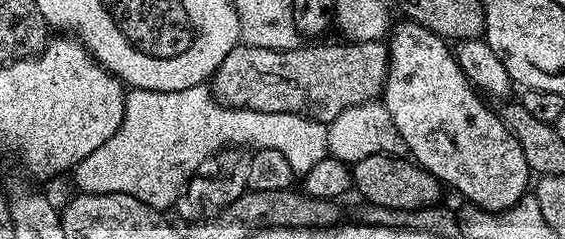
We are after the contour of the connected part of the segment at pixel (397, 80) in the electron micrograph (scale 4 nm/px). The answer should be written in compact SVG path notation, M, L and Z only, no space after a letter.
M412 20L403 22L403 25L395 24L388 37L390 67L381 100L392 115L392 123L396 123L396 131L400 131L404 139L405 152L443 186L451 185L456 192L463 193L469 204L491 212L510 209L521 197L527 196L532 185L532 174L524 159L524 151L520 151L520 143L512 131L508 131L501 116L482 102L483 94L470 84L464 71L457 65L454 50L447 38L436 35L431 29L425 29Z

